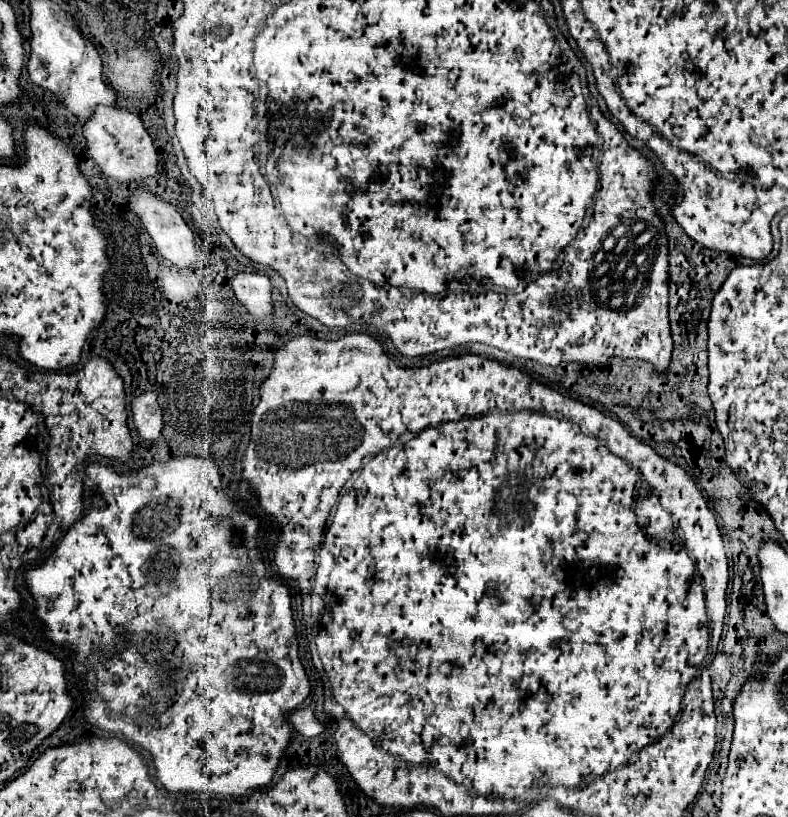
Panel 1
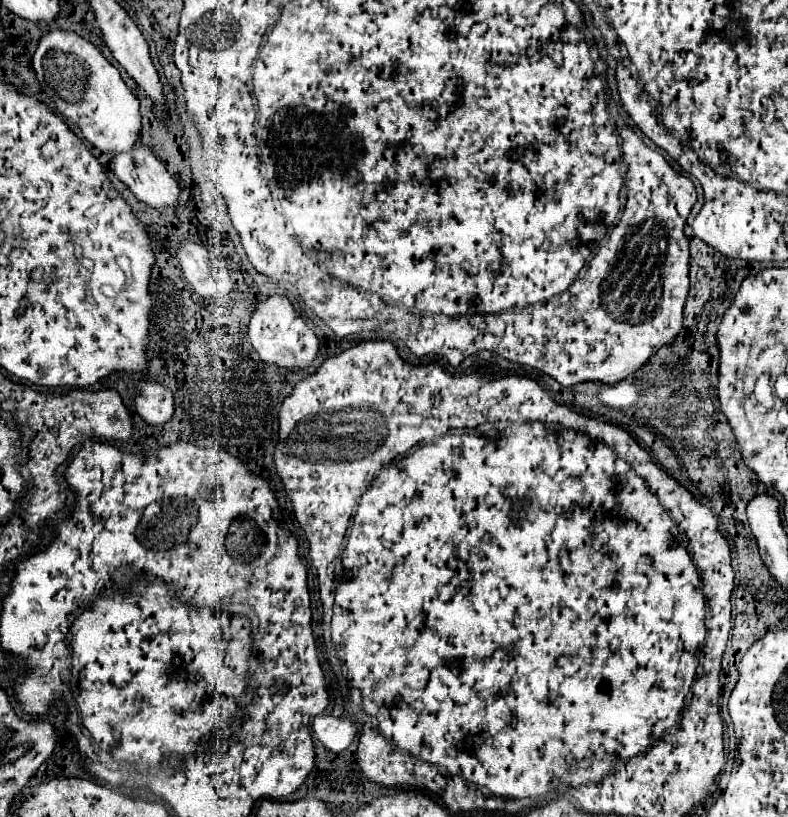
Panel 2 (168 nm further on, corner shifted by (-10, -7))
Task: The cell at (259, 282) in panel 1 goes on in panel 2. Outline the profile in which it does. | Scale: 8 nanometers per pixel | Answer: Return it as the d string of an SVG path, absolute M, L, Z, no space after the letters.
M273 295L257 303L247 335L263 363L277 365L287 371L301 371L301 369L311 367L319 351L319 339L315 331L297 315L291 301L283 295Z

